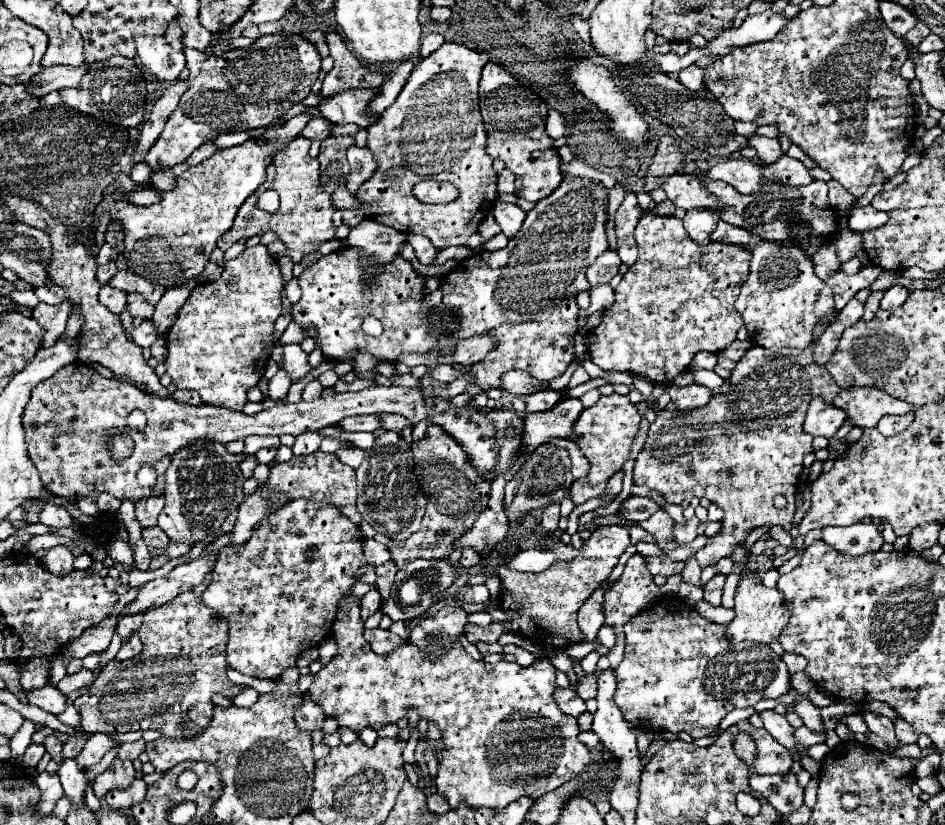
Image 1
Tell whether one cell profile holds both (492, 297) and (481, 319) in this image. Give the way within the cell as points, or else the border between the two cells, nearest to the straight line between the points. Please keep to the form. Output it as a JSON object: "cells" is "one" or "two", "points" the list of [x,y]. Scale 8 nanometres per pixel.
{"cells":"one","points":[[477,308]]}

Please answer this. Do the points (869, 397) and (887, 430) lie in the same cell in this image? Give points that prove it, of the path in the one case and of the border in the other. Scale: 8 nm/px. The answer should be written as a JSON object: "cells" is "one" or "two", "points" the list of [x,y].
{"cells":"two","points":[[876,428],[878,422],[884,416],[904,415],[913,412]]}

